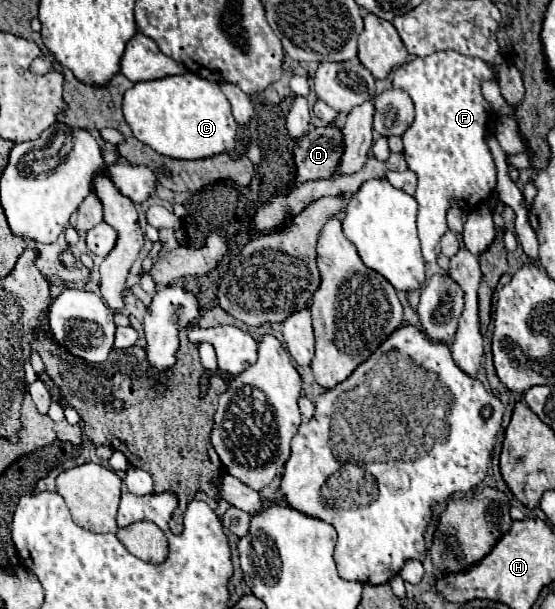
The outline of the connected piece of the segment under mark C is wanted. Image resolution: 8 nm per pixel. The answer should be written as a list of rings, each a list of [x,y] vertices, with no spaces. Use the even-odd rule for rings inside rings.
[[[197,74],[137,82],[125,92],[122,112],[137,140],[169,158],[199,160],[235,148],[237,124],[229,100],[217,82],[209,82]]]

